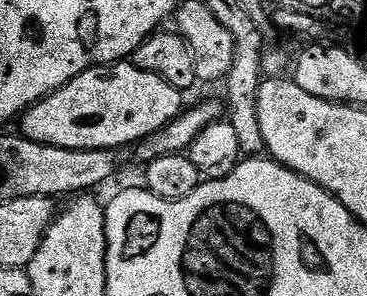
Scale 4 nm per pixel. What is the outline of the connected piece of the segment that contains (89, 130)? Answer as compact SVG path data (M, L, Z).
M122 61L103 67L92 67L79 77L75 77L67 85L63 85L55 93L51 93L45 99L30 107L19 120L20 134L25 138L51 145L59 149L107 149L117 151L128 143L140 144L141 140L149 138L156 131L162 131L164 127L182 114L182 92L177 91L163 77L155 77L155 73L143 73L143 69L136 67L132 61Z

